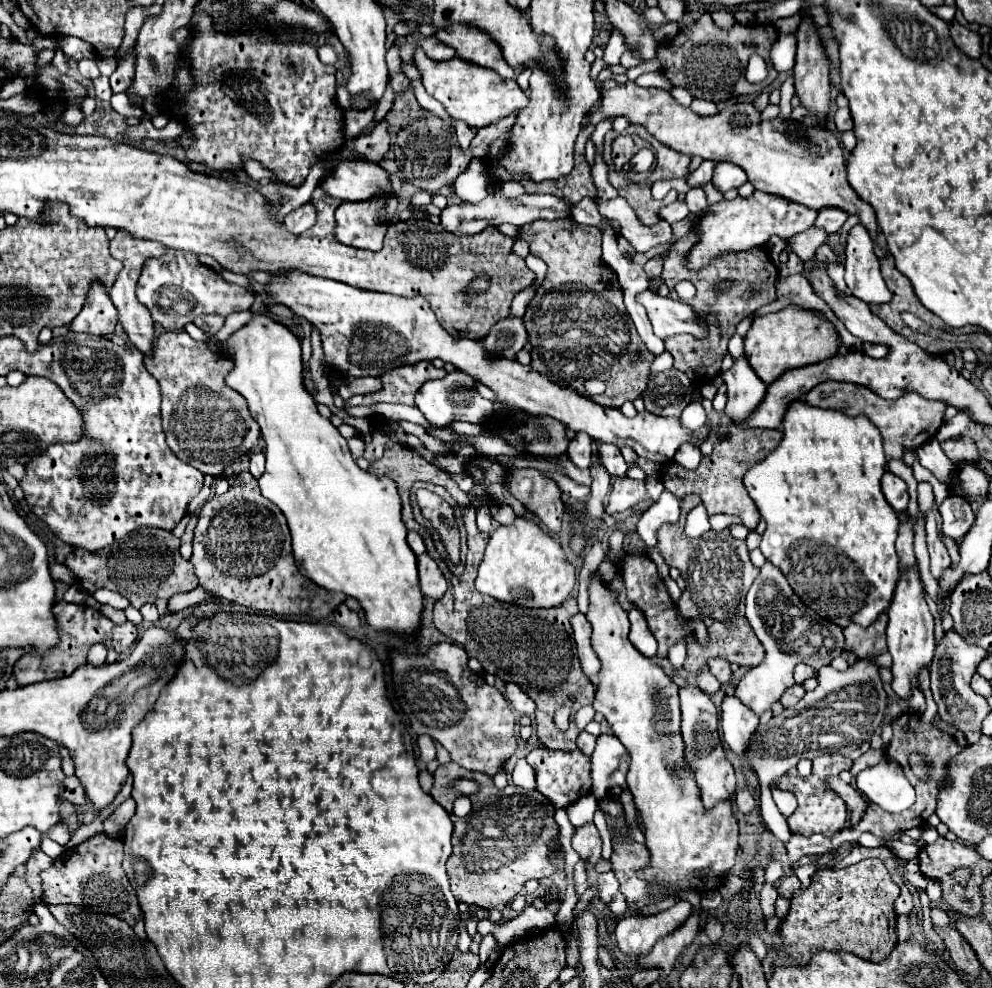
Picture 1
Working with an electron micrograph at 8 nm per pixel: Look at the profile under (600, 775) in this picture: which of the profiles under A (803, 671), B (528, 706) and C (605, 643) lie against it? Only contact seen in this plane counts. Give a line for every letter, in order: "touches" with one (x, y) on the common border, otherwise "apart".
A: apart
B: apart
C: touches (627, 752)

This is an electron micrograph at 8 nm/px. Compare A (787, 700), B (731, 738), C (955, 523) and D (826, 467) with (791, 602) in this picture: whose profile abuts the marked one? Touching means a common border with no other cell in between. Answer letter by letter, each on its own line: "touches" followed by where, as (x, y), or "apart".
A: touches (785, 690)
B: touches (745, 705)
C: apart
D: touches (799, 597)

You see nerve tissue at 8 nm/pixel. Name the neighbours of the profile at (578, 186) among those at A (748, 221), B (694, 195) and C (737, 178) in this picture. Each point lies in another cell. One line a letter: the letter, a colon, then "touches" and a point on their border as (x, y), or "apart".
A: touches (787, 198)
B: apart
C: touches (737, 166)

